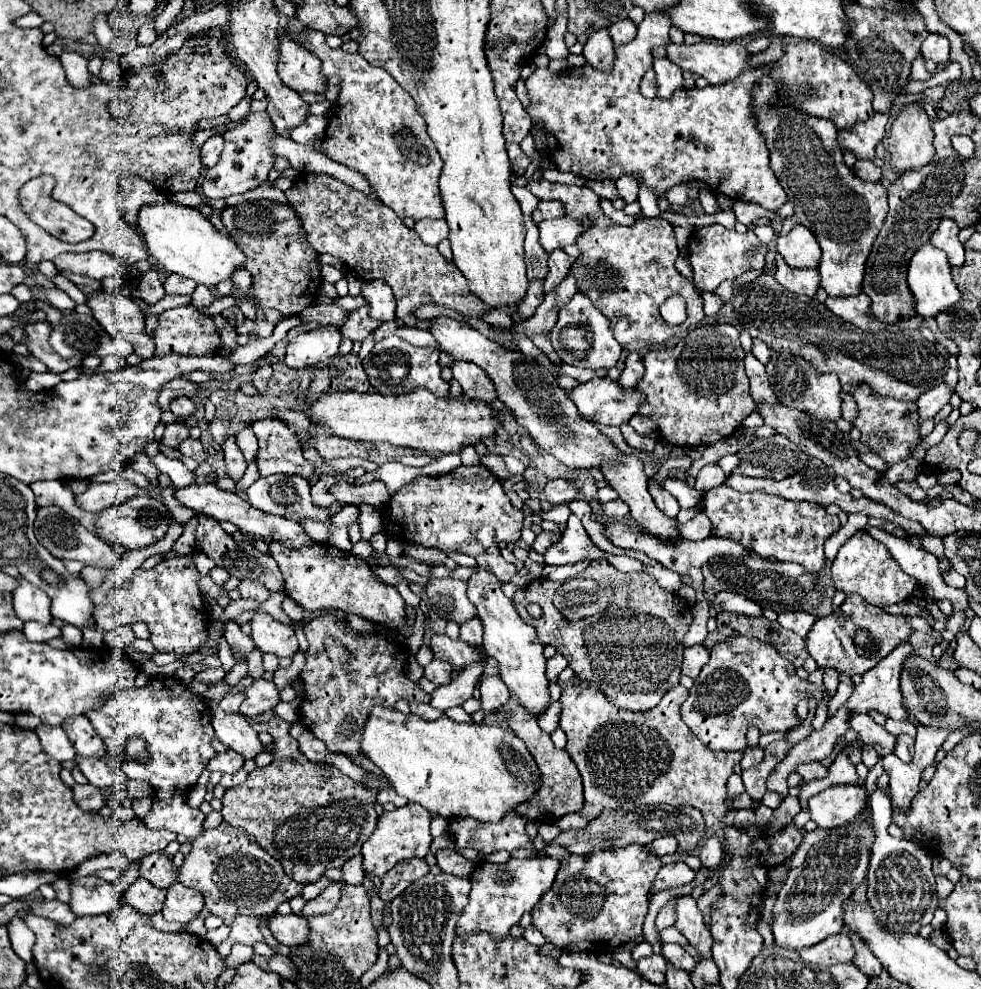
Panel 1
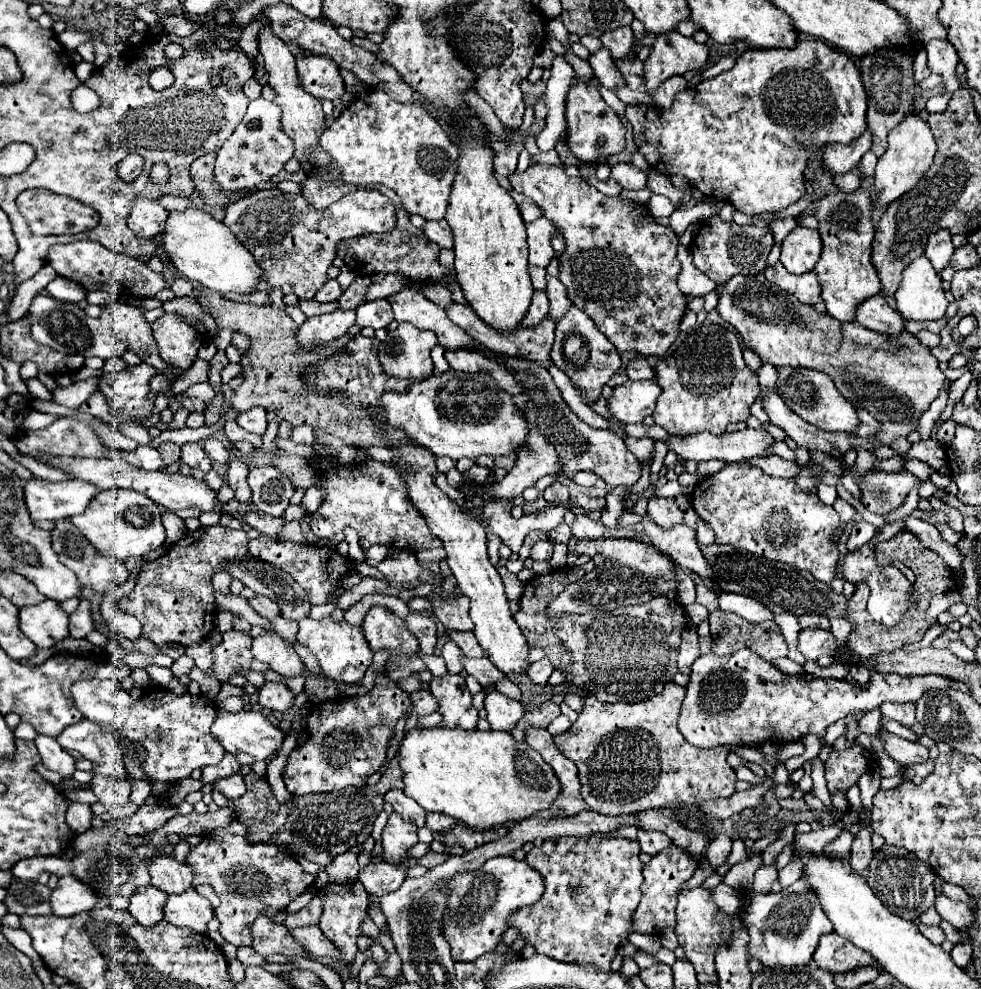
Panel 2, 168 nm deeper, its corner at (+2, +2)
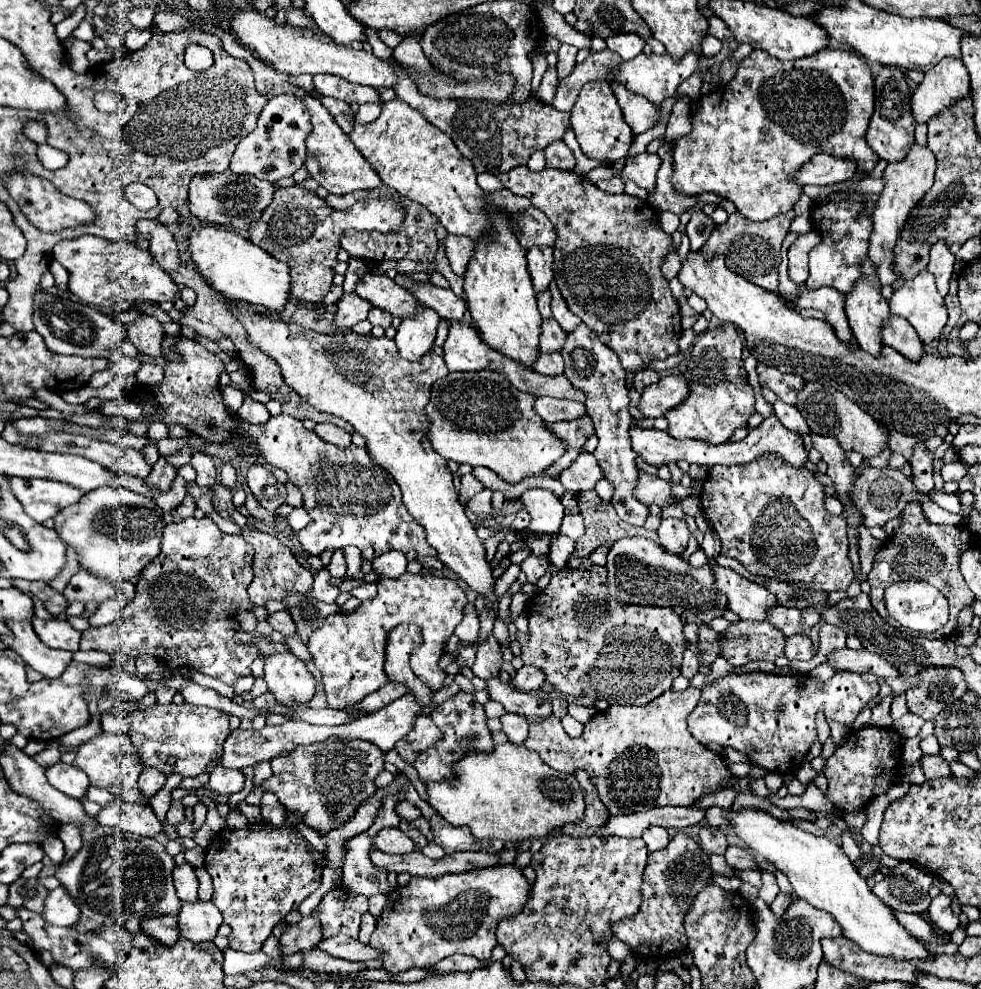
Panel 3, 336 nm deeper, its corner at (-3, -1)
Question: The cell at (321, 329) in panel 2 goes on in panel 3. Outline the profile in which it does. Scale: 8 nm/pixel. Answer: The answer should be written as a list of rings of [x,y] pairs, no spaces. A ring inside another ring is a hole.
[[[355,293],[353,295],[343,295],[341,301],[337,303],[337,313],[333,317],[333,325],[339,329],[351,329],[359,321],[367,319],[367,313],[373,305],[369,301],[359,299]]]

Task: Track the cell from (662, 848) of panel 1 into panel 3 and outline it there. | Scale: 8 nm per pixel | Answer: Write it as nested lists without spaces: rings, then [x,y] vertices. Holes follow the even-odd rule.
[[[649,827],[649,829],[643,831],[643,841],[647,843],[649,851],[659,851],[659,849],[667,847],[669,833],[663,827]]]

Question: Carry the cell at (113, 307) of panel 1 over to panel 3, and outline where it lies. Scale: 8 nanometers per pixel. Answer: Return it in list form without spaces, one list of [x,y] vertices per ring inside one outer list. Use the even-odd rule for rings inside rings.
[[[139,315],[135,323],[127,325],[127,339],[147,357],[161,357],[163,335],[161,323],[149,315]]]

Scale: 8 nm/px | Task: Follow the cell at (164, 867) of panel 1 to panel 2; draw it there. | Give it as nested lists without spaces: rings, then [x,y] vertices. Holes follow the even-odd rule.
[[[156,856],[148,862],[152,886],[166,894],[180,894],[192,886],[192,870],[172,856]]]

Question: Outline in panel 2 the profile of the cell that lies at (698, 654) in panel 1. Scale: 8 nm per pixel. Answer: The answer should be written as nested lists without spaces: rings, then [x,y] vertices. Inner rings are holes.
[[[686,628],[682,634],[682,644],[678,648],[678,670],[682,674],[690,674],[692,662],[700,656],[700,648],[698,648],[698,634],[696,628]]]

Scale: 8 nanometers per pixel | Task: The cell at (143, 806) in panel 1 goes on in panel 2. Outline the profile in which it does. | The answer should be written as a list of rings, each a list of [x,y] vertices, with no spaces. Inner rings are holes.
[[[134,780],[134,782],[132,782],[130,800],[132,800],[136,806],[142,806],[144,800],[150,796],[150,790],[152,790],[152,782],[148,782],[148,780]]]

